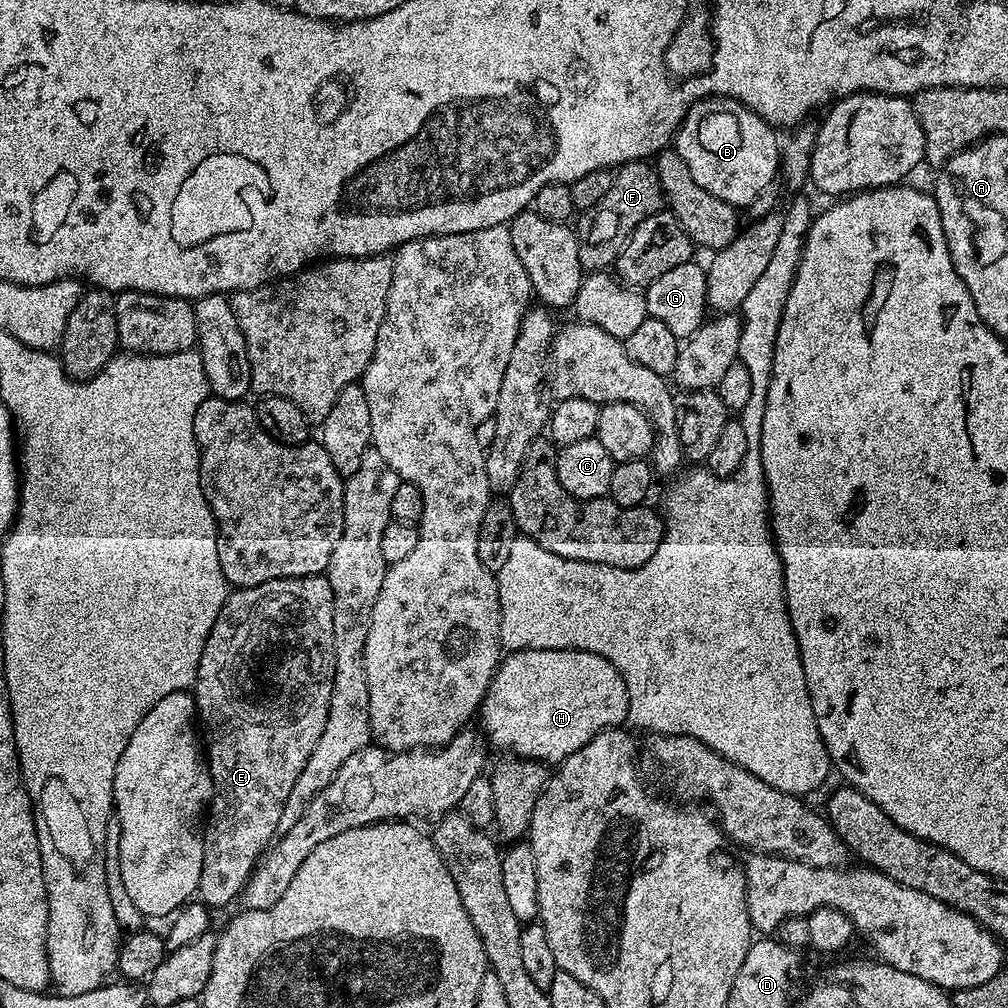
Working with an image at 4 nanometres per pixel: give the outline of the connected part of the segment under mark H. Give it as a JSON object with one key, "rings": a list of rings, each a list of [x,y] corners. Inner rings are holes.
{"rings":[[[523,648],[508,652],[496,665],[488,689],[478,709],[479,727],[487,743],[501,748],[501,753],[519,756],[521,760],[538,760],[545,766],[559,765],[574,750],[582,750],[590,738],[608,728],[619,728],[628,719],[630,698],[622,674],[598,654],[574,650],[546,650]]]}

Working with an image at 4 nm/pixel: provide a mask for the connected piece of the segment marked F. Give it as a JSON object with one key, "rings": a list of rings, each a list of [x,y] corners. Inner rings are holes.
{"rings":[[[647,159],[631,160],[628,164],[619,165],[610,182],[610,190],[600,199],[598,206],[590,206],[579,213],[574,224],[576,241],[580,244],[578,258],[585,273],[611,269],[618,254],[626,246],[630,234],[634,234],[634,230],[639,224],[646,222],[650,214],[661,211],[665,204],[658,174]]]}

